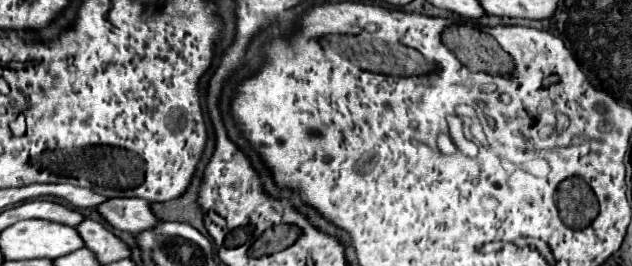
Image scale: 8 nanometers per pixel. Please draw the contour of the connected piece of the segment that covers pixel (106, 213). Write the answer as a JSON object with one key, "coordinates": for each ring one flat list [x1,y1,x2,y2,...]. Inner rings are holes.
{"coordinates":[[110,198,104,204,98,204,96,212,112,228,132,234,148,230,158,222,150,210,150,204,142,198]]}

